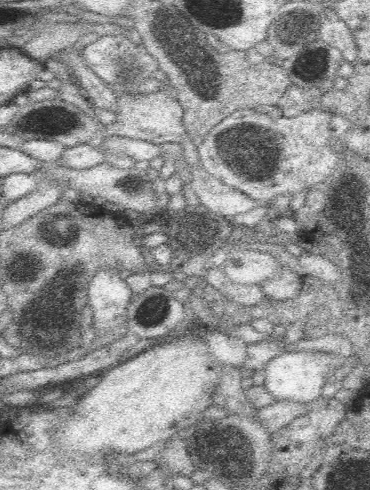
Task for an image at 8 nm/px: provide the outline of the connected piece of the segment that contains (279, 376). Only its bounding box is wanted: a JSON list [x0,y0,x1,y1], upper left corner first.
[263,352,340,402]

